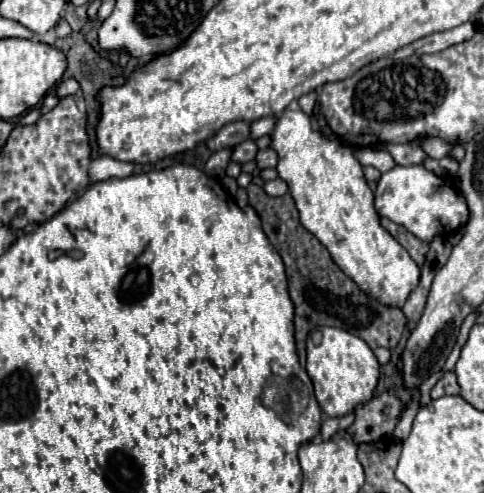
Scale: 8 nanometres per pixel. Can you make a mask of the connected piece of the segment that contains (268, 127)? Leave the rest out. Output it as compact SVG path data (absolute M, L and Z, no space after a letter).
M262 117L258 121L252 121L250 123L250 139L256 141L262 135L268 135L272 131L272 127L274 127L274 121L276 121L276 117Z

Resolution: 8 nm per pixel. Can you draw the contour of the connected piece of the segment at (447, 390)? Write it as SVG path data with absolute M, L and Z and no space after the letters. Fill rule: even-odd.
M448 371L448 373L434 385L434 389L430 391L432 399L444 397L444 395L458 395L458 393L460 393L460 387L458 387L456 373L454 373L454 371Z

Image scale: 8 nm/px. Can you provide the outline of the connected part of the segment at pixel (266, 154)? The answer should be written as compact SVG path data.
M264 149L264 151L256 153L256 163L258 163L260 169L276 167L276 161L278 161L278 157L276 157L276 153L272 149Z

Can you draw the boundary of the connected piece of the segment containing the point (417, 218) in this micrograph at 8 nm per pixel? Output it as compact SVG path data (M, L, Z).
M396 165L382 173L374 191L374 205L382 217L388 217L396 225L404 225L422 241L432 241L434 235L450 235L468 221L464 195L456 189L454 181L438 177L422 165Z

